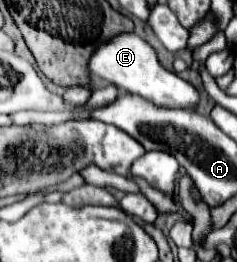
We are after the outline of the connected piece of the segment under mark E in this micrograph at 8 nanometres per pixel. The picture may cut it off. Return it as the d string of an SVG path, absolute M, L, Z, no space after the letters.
M126 32L120 36L114 36L112 40L108 40L108 44L102 44L100 48L96 48L96 54L90 56L88 60L88 70L118 86L124 92L130 94L138 94L144 100L154 102L156 106L164 106L164 108L194 108L198 102L198 92L192 84L188 84L186 80L178 78L176 74L168 72L158 60L156 60L156 52L154 48L144 42L142 38L138 38L134 32Z

